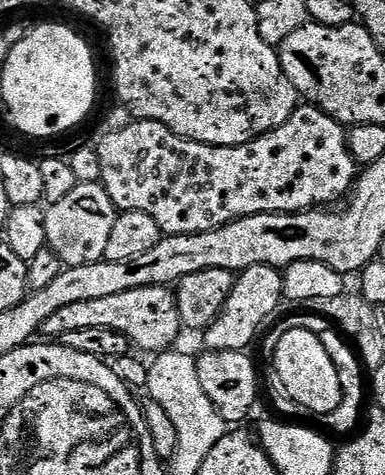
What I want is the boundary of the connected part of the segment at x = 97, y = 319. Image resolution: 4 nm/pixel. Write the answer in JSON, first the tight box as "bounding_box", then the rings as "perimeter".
{"bounding_box":[43,287,183,353],"perimeter":[[[144,287],[143,289],[131,289],[127,293],[118,293],[115,297],[102,297],[96,301],[79,301],[76,305],[66,305],[59,309],[59,313],[53,313],[47,317],[43,331],[49,337],[64,337],[67,333],[75,333],[79,329],[115,329],[128,337],[130,344],[142,347],[145,351],[160,353],[170,350],[173,343],[183,332],[181,314],[177,308],[177,296],[169,287]]]}

